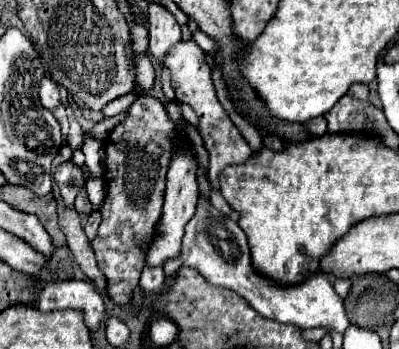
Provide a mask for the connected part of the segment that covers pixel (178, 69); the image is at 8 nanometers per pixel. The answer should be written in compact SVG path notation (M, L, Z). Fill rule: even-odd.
M194 40L178 42L168 52L168 56L164 60L164 66L172 72L172 88L176 90L176 100L182 102L182 104L188 104L198 114L198 130L200 130L200 136L204 140L204 148L210 154L208 178L216 188L220 188L220 182L218 182L220 172L226 166L248 162L252 158L252 150L250 150L248 142L244 140L244 136L240 134L240 130L236 128L236 124L230 120L230 116L222 108L222 104L216 96L216 88L212 84L210 68L204 62L204 50Z

